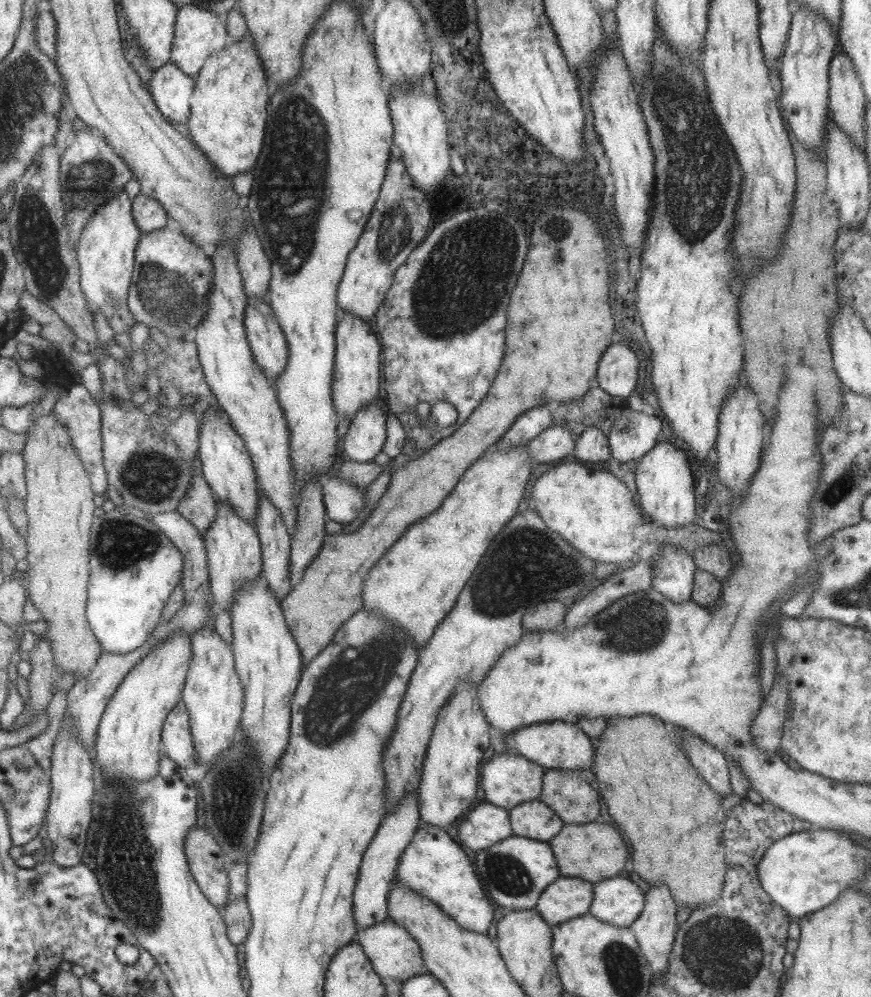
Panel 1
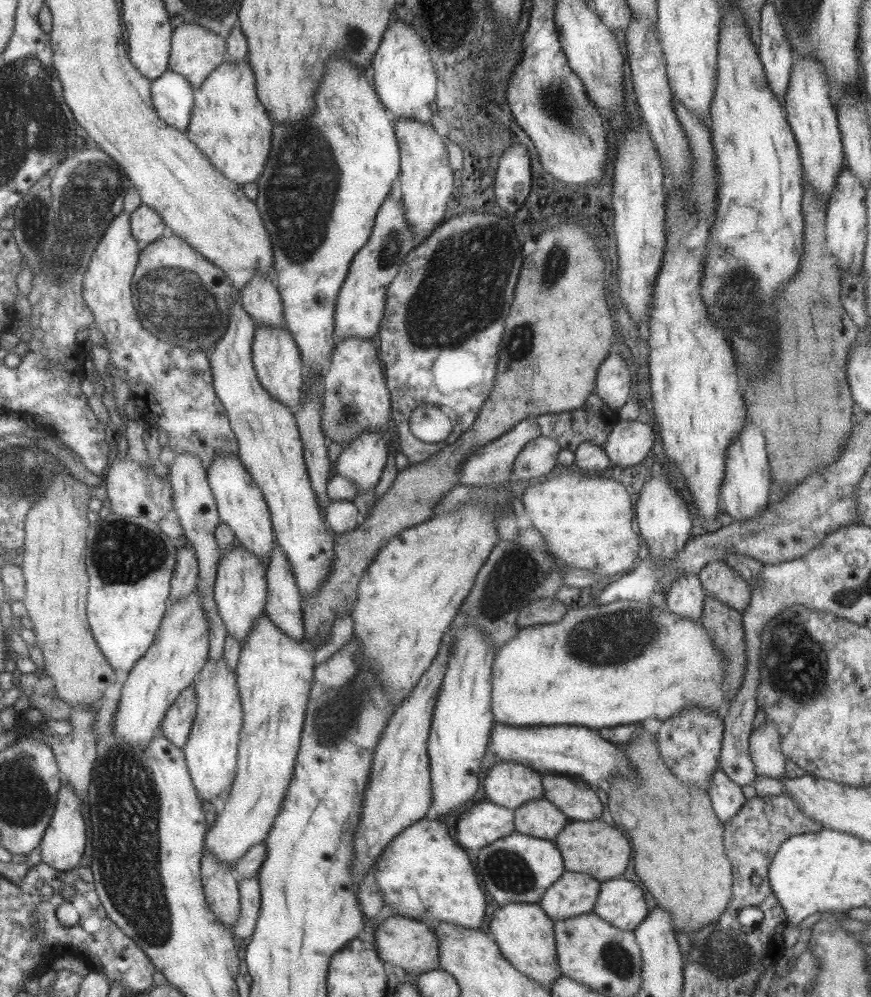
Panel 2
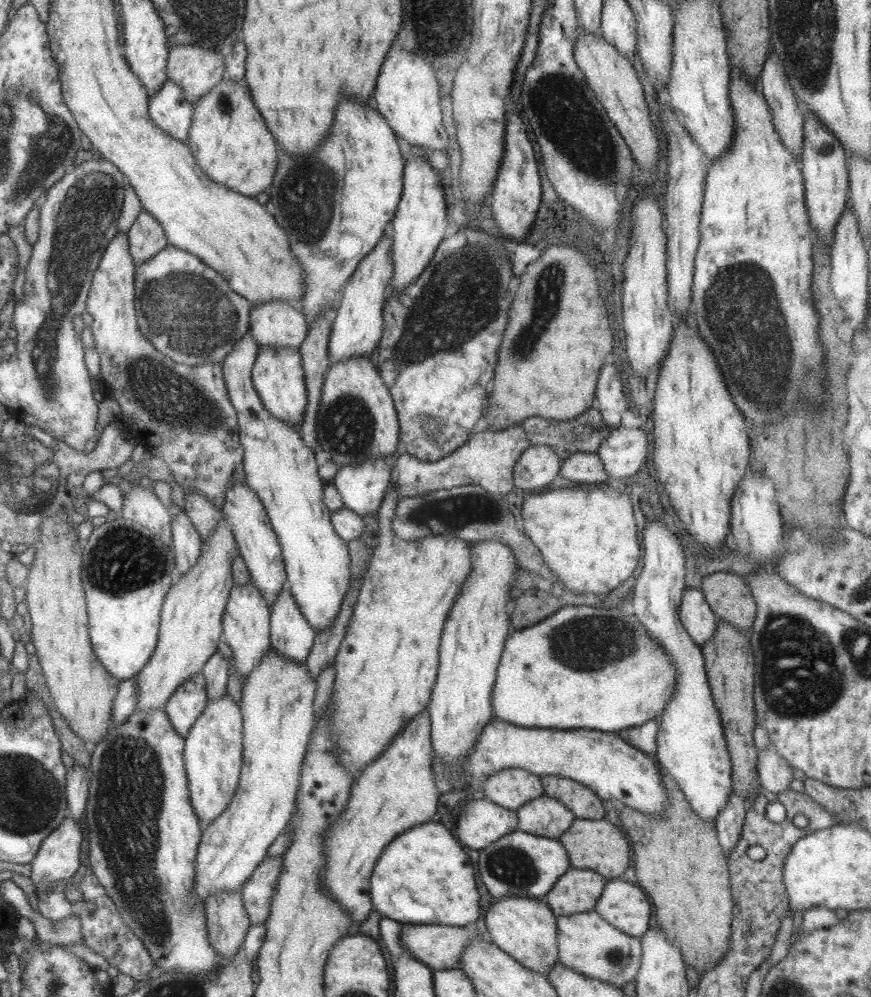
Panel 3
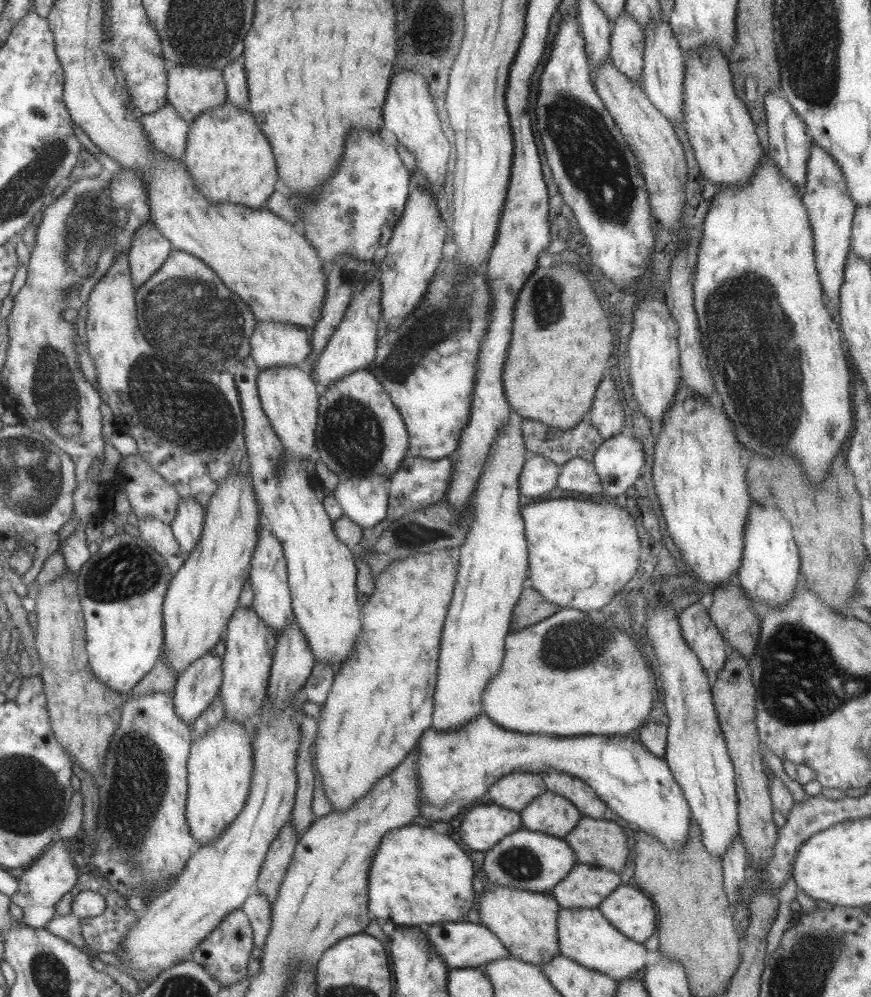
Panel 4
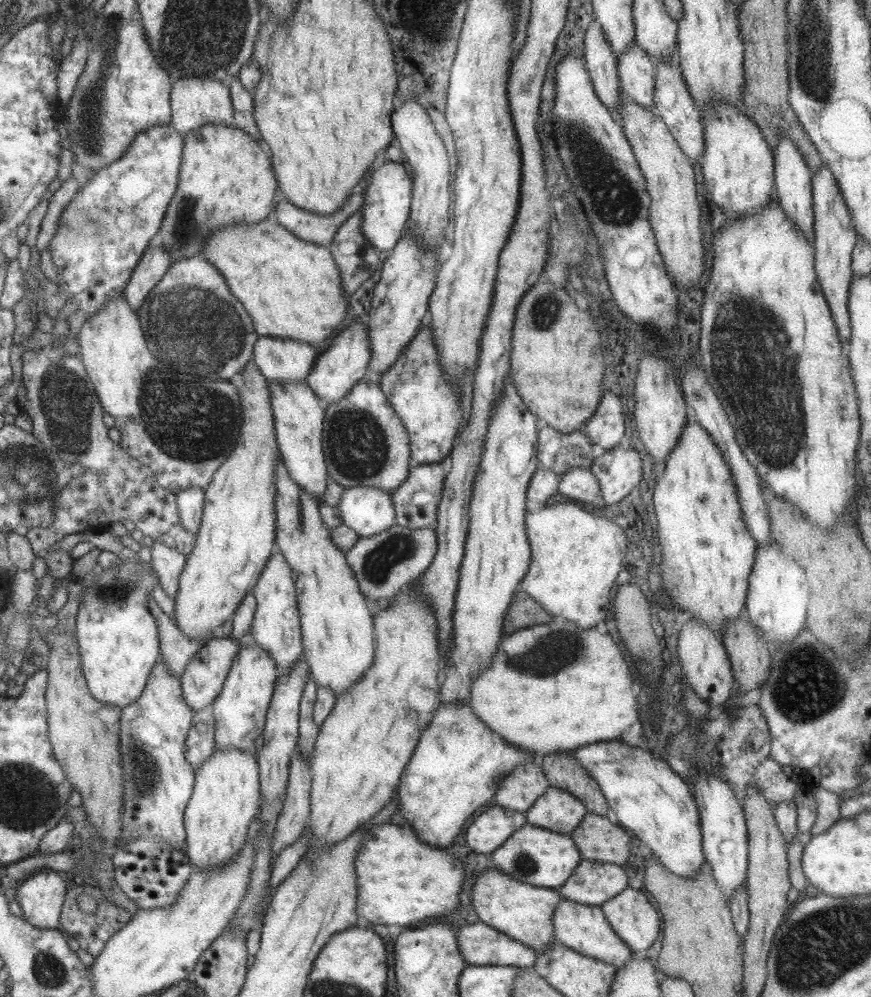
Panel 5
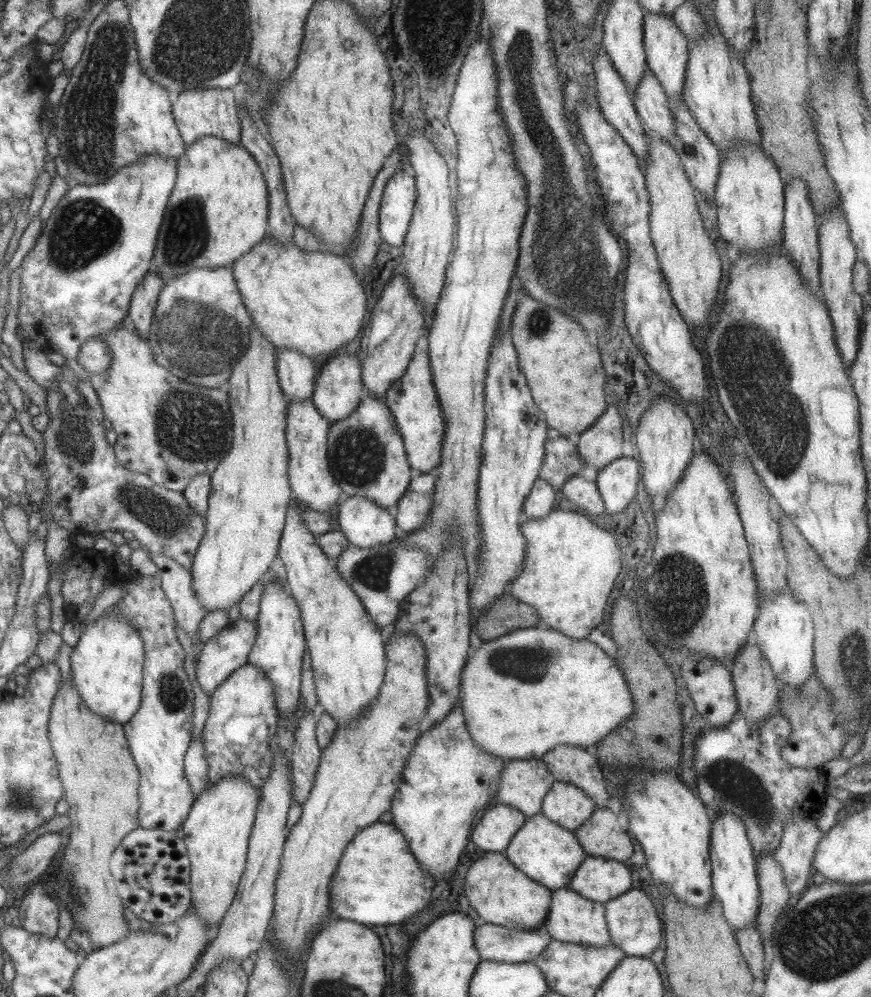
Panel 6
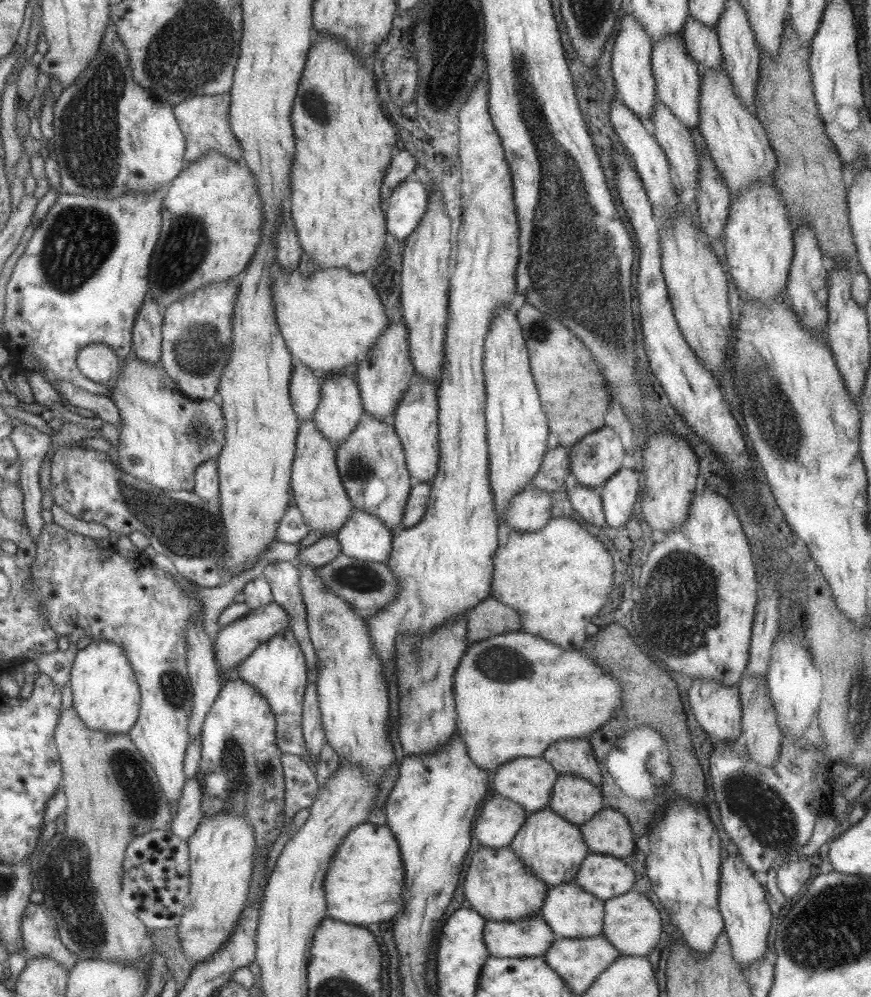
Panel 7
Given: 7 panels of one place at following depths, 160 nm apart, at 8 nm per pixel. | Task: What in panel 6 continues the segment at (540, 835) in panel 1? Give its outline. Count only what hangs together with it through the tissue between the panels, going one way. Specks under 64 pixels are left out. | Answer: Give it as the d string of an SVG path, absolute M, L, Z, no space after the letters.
M554 780L543 797L540 813L557 826L574 831L589 818L595 807L579 787Z

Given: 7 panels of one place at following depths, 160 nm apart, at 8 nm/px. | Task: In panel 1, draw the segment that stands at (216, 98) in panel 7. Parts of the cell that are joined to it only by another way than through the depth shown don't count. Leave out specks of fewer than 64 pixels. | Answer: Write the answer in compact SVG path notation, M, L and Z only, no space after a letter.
M181 6L176 10L174 37L168 63L195 78L207 56L225 48L230 43L225 25L220 18L199 6Z

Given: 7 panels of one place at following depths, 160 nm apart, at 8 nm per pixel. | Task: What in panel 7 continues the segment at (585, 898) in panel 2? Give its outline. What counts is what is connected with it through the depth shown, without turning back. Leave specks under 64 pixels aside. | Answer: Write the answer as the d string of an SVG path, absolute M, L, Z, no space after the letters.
M589 852L585 855L574 881L599 900L625 894L634 883L633 870L621 859Z

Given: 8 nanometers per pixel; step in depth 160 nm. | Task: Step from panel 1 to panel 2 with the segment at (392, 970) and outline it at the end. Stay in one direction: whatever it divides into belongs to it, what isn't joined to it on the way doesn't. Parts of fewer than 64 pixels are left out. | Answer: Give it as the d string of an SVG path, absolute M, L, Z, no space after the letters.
M387 917L373 932L373 946L381 963L390 964L392 968L401 968L405 973L419 975L430 970L439 969L439 945L431 927L421 921L399 917Z

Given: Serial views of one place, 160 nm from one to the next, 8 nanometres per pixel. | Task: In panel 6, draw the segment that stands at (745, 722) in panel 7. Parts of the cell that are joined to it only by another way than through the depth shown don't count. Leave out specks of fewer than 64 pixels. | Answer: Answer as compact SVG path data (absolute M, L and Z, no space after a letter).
M752 640L740 646L739 652L733 657L729 671L734 684L738 711L752 727L757 728L763 721L766 721L767 715L777 712L779 702L777 694L782 686L777 682L761 649Z

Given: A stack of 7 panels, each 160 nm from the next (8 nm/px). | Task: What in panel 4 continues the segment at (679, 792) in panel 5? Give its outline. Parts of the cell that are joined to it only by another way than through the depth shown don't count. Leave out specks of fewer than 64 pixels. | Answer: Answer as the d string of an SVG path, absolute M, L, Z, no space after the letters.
M485 713L476 716L465 726L451 732L437 732L432 728L423 731L418 738L416 769L418 770L420 815L433 822L447 822L461 810L469 808L503 775L512 772L540 774L548 770L563 772L582 780L617 816L633 829L655 838L666 849L678 851L686 841L691 816L687 801L679 785L674 781L663 758L647 751L632 735L577 735L561 738L546 734L516 733L496 725Z

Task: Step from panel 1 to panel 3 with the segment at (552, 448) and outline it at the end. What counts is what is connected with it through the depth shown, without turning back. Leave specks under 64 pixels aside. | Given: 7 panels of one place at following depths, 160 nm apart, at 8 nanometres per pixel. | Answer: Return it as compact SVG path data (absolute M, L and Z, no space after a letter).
M529 445L519 455L512 469L512 484L521 490L547 486L559 475L561 459L547 445Z

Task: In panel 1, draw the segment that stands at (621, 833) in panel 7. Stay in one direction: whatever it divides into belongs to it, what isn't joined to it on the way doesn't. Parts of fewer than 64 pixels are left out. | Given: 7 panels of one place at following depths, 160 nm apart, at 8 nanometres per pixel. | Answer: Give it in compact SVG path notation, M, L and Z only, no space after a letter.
M595 822L565 824L561 828L561 832L549 840L549 846L553 850L553 856L557 860L557 868L559 868L561 876L583 878L585 882L591 883L617 876L627 858L627 846L625 846L621 834L613 826L595 824Z

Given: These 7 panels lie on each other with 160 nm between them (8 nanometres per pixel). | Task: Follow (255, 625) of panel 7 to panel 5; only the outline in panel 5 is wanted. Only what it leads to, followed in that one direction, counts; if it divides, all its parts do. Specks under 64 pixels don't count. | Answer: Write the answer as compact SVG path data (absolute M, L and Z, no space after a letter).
M217 634L207 639L206 643L202 644L195 654L192 654L185 670L179 676L180 693L186 702L186 706L193 711L212 706L213 701L222 689L222 684L229 672L231 661L235 658L239 645L239 640L231 638L230 635Z

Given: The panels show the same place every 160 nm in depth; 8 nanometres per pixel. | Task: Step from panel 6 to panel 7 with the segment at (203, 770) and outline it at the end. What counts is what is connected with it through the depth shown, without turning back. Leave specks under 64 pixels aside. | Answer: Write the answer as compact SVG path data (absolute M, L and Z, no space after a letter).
M194 777L185 781L181 789L181 796L173 807L173 817L170 829L179 838L187 840L193 834L196 824L203 815L201 811L202 786Z

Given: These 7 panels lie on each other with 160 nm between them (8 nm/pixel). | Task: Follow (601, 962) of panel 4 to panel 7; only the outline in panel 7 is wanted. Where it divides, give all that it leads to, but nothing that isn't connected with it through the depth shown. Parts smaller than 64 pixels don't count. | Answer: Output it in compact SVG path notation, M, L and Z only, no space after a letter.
M574 880L548 887L545 900L539 911L555 939L589 938L602 934L604 901L585 892Z

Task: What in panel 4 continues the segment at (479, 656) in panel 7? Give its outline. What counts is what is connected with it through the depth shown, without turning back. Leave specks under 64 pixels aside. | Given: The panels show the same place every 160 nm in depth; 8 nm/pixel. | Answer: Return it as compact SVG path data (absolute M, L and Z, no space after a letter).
M560 608L531 626L507 633L504 647L500 669L485 685L481 695L483 713L504 729L556 737L630 736L651 712L655 689L647 667L648 658L640 654L625 632L605 628L605 620L597 610L579 612Z

